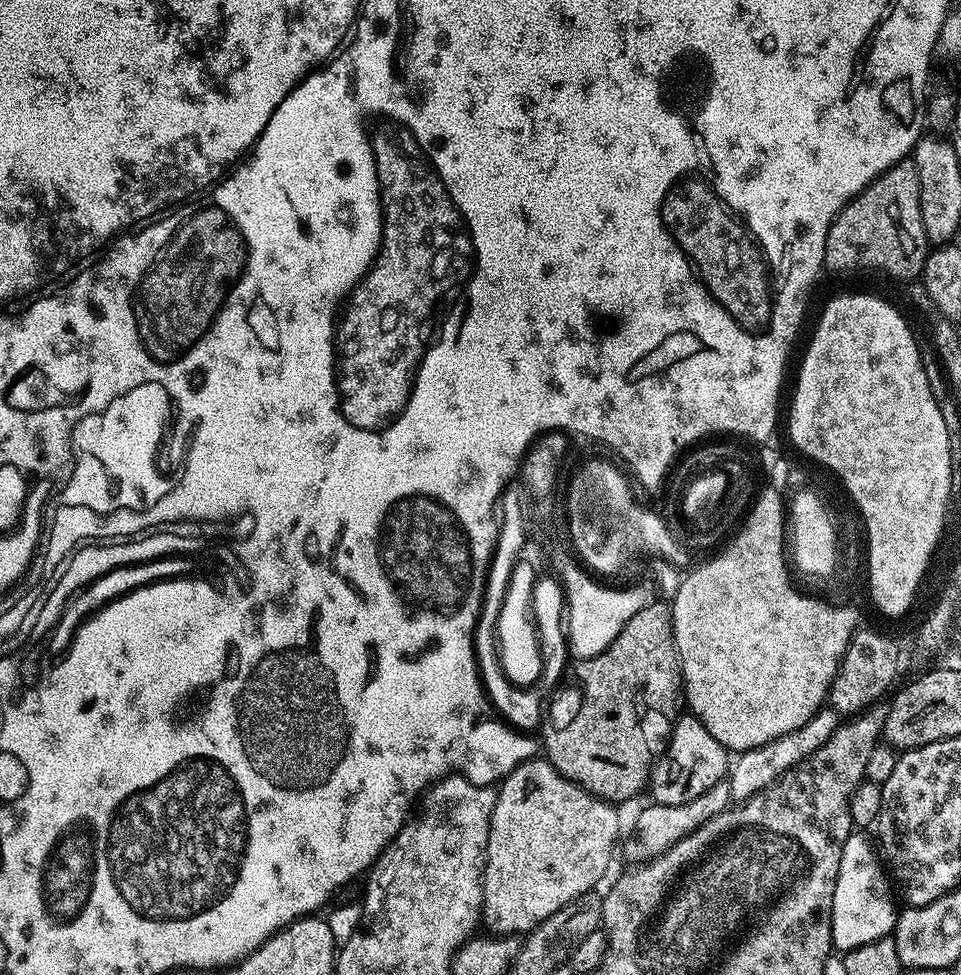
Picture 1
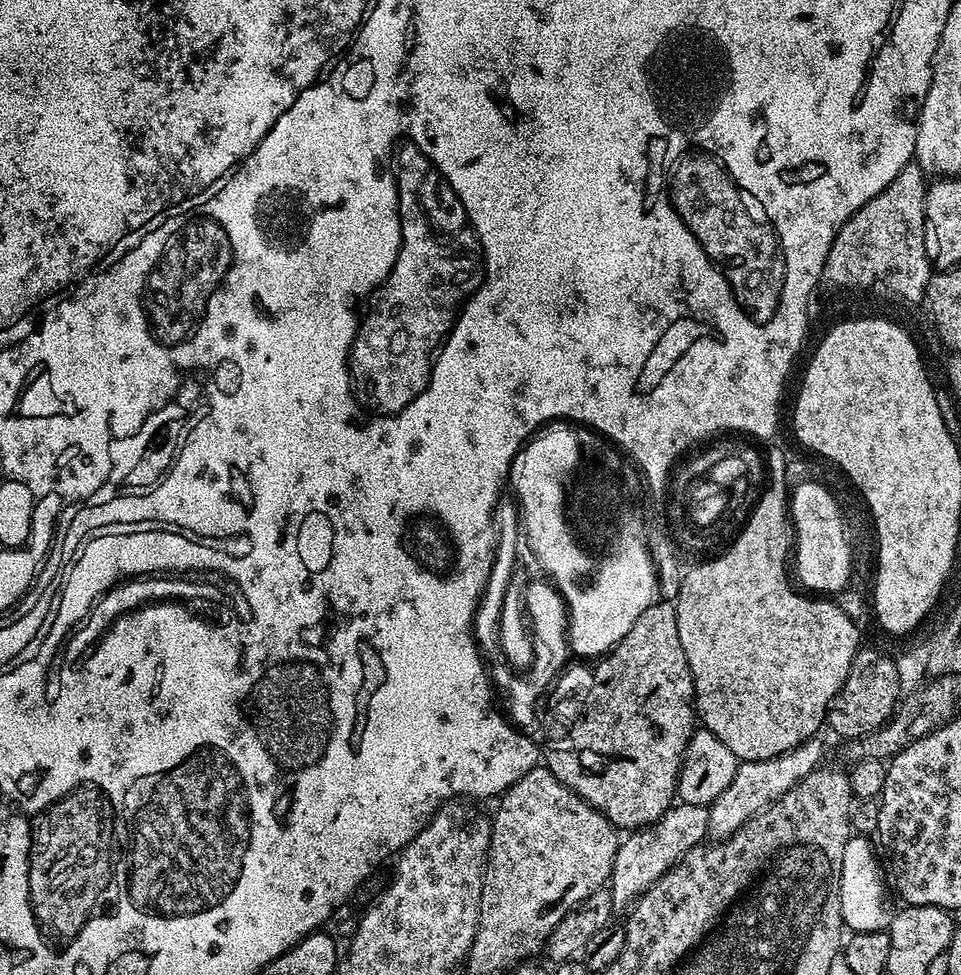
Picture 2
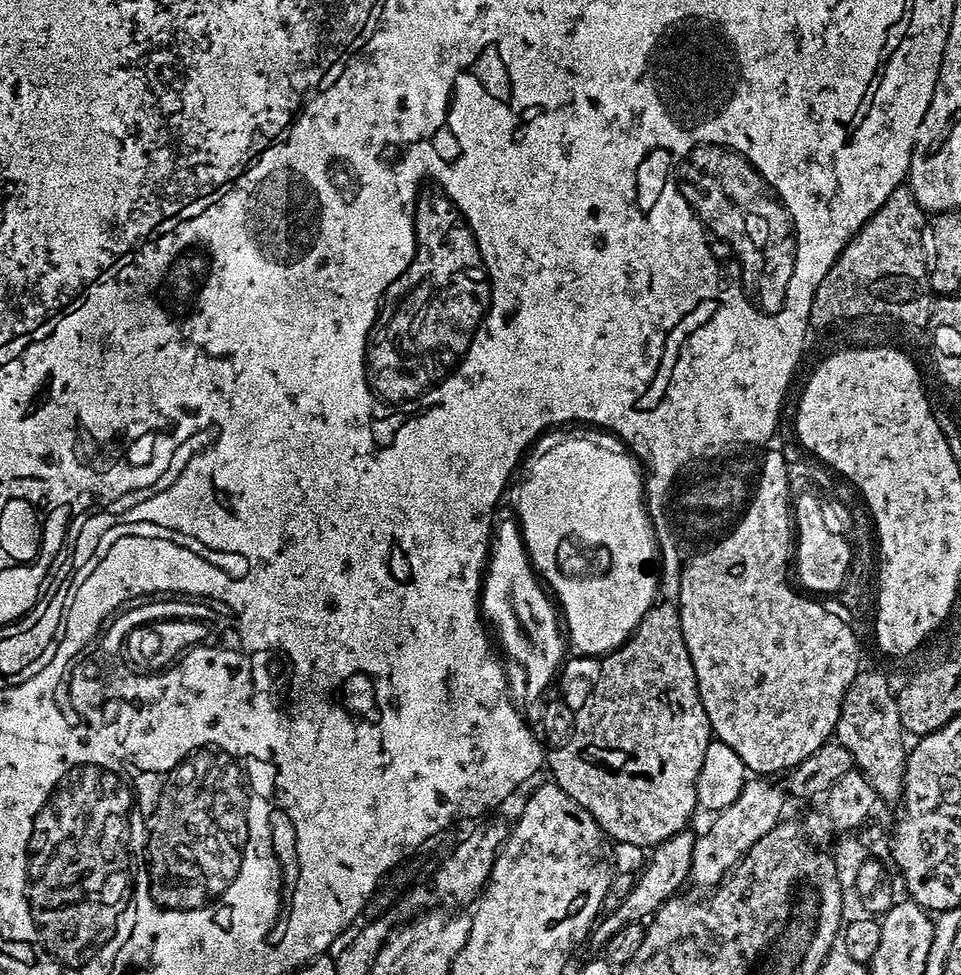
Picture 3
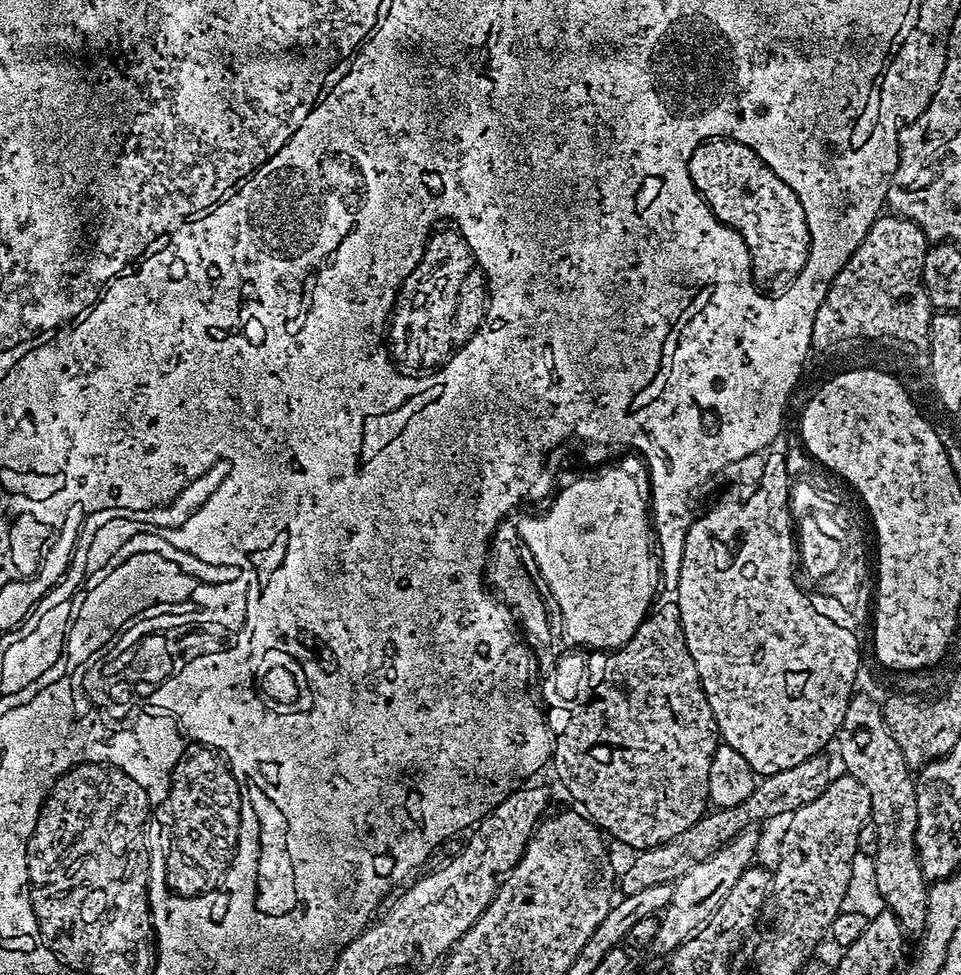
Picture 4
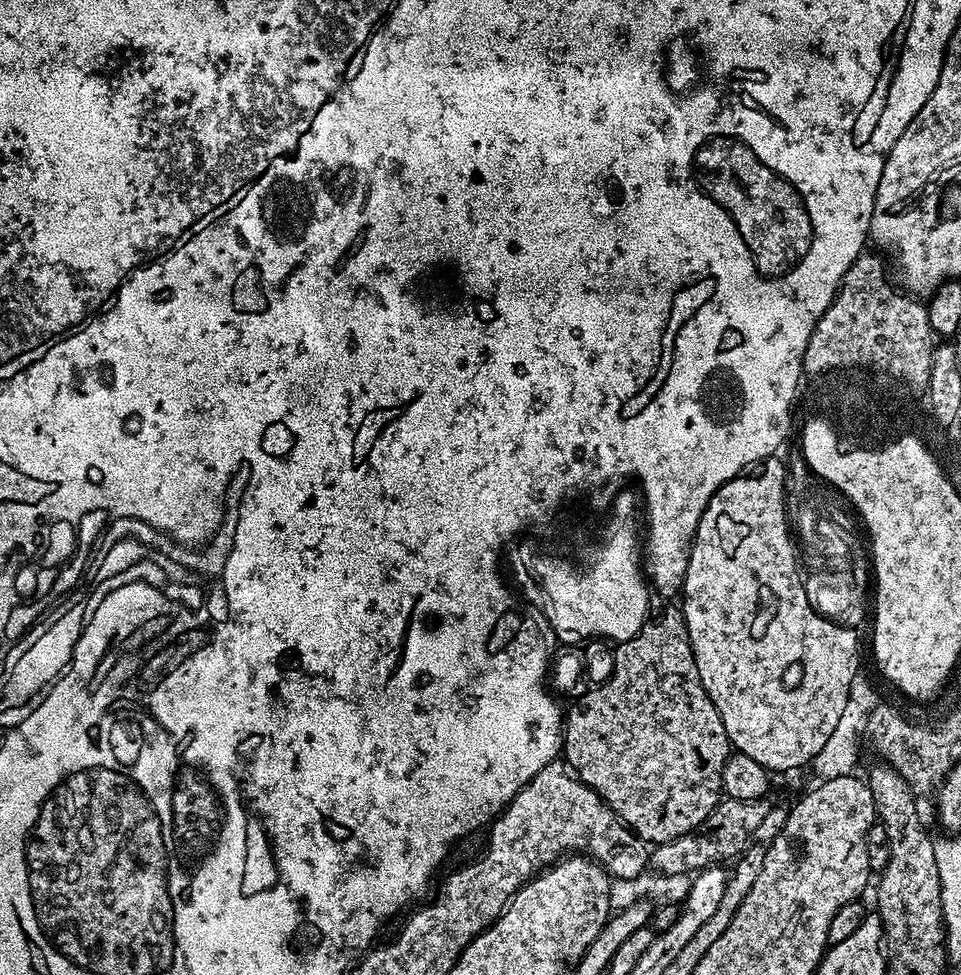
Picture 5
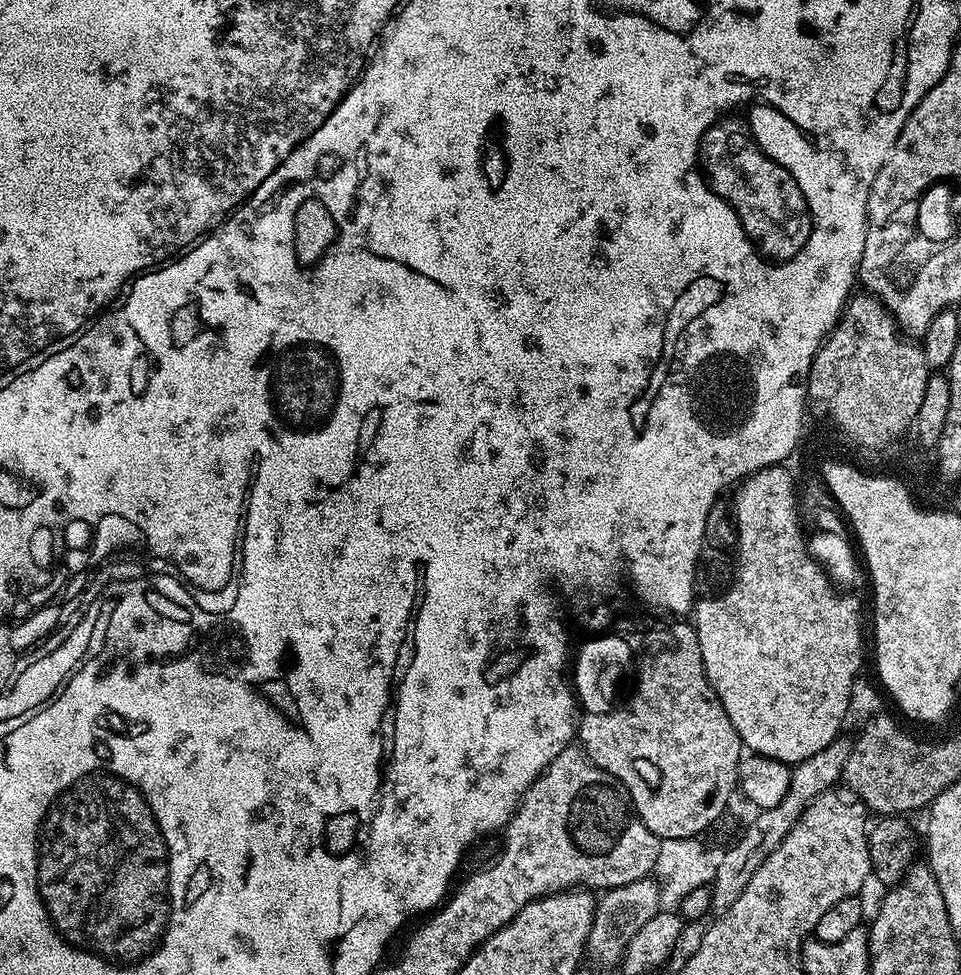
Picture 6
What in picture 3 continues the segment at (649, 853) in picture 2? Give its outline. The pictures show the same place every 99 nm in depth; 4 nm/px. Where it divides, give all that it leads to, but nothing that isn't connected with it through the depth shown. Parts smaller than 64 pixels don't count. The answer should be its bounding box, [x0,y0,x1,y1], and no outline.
[590,830,697,950]

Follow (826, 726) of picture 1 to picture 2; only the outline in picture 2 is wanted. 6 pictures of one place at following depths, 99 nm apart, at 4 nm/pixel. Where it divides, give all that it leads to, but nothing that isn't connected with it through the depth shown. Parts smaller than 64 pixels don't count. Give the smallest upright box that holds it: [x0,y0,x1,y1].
[708,735,824,842]

